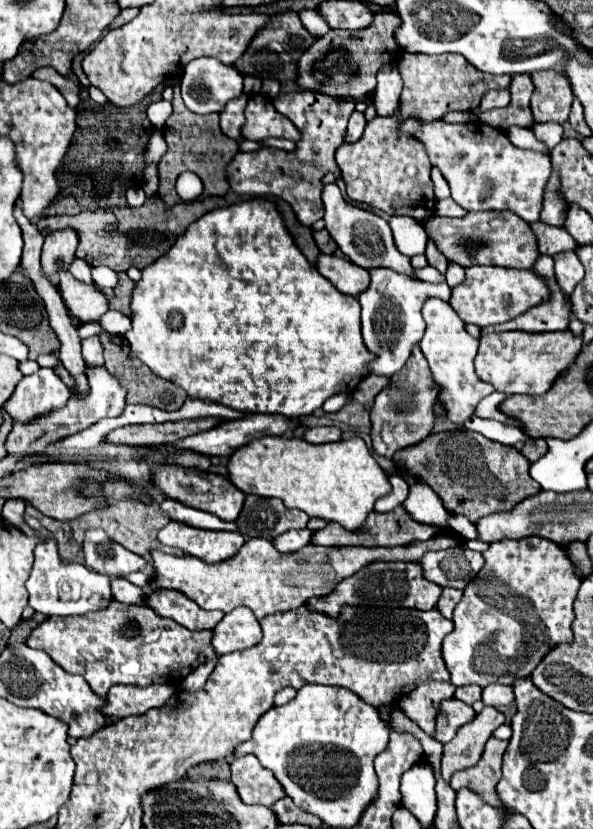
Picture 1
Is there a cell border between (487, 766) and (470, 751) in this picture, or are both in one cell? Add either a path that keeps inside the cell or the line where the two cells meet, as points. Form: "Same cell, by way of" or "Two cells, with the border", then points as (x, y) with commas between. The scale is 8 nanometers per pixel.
Two cells, with the border (449, 783), (454, 773), (471, 769), (471, 766), (475, 766), (479, 762), (487, 740), (493, 735)

